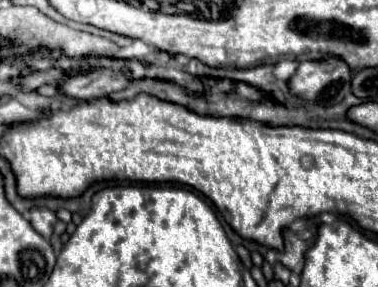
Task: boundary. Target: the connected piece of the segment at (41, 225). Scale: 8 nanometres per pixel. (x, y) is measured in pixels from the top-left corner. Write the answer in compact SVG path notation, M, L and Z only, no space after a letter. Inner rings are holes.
M37 207L37 209L31 209L29 221L31 221L33 229L35 229L39 235L43 235L45 239L49 239L49 237L53 235L53 225L55 225L57 217L55 217L55 213L51 213L49 209L39 209L39 207Z

